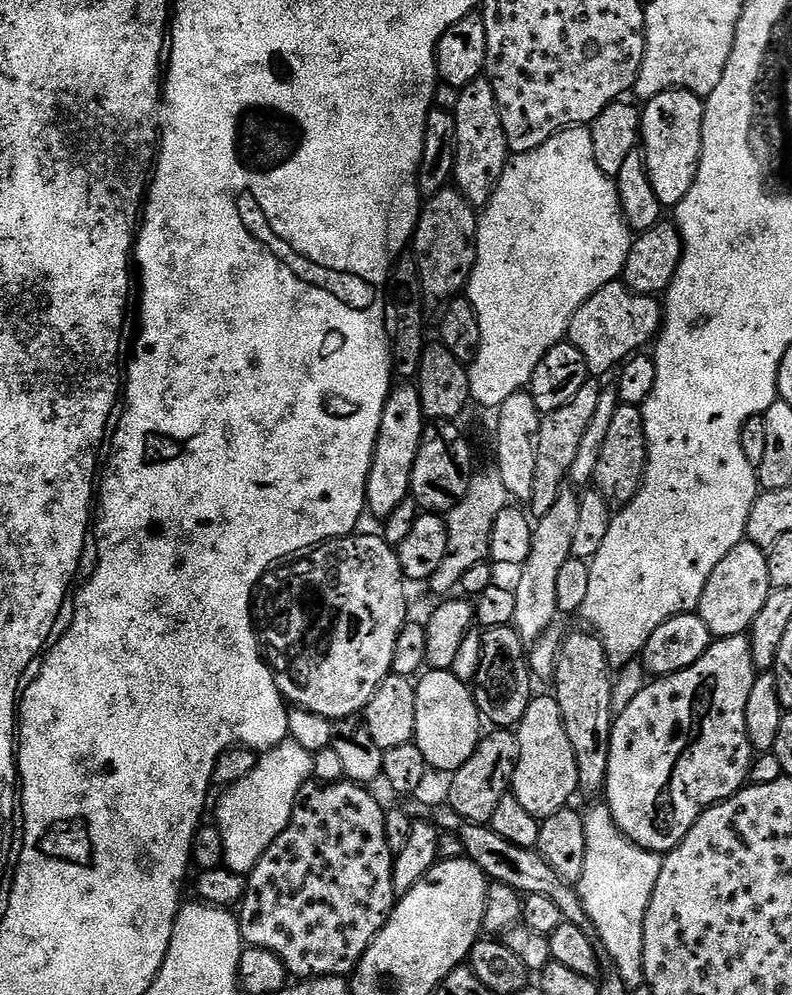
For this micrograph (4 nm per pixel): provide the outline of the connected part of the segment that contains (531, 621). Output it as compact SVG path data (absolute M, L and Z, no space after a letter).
M565 486L561 488L554 506L550 506L550 510L546 510L546 514L542 514L535 521L530 542L530 558L526 558L526 562L519 565L520 577L514 583L516 605L512 624L525 646L535 644L539 636L545 635L551 629L548 627L551 626L552 619L557 619L558 573L562 571L566 561L573 559L572 543L574 534L578 531L579 505L577 489Z

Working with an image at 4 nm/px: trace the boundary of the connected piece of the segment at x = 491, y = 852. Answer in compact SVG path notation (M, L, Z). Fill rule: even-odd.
M447 806L434 809L430 816L437 828L459 836L464 844L467 859L473 860L484 871L489 881L510 886L521 894L545 895L557 904L558 910L562 910L567 923L578 926L578 930L583 932L592 932L592 923L582 906L579 891L573 885L567 884L536 848L523 848L516 846L514 842L506 842L506 838L502 838L502 834L495 832L488 824L475 824L464 820L455 810Z

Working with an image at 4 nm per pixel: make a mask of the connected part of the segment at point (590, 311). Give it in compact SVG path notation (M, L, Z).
M622 282L602 286L570 318L567 343L578 346L582 358L586 358L589 373L604 378L608 371L624 363L629 356L639 353L648 339L659 333L662 327L662 304L656 296L639 296Z

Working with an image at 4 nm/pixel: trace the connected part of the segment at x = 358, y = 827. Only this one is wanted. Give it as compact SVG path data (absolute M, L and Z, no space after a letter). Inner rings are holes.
M345 778L336 784L321 784L319 782L305 784L296 795L294 810L290 814L290 822L286 826L286 830L282 830L282 834L278 834L278 838L269 846L266 854L262 854L262 858L258 858L258 866L254 866L254 870L247 873L248 889L238 905L240 933L245 945L253 948L265 948L278 954L278 958L286 966L289 977L292 978L347 977L355 969L357 962L364 957L364 952L372 945L373 938L384 929L384 923L388 921L388 914L398 899L392 877L394 854L386 842L385 811L385 808L374 802L374 798L368 793L368 789L363 783L352 783Z

